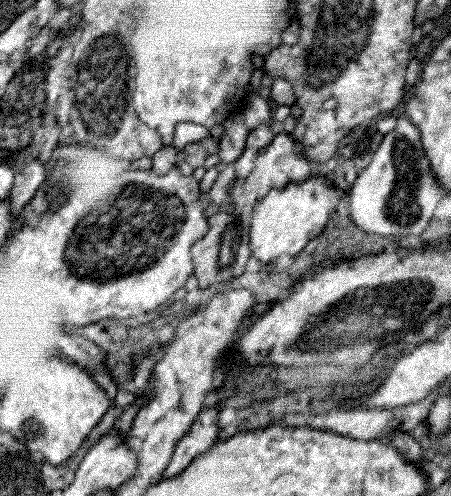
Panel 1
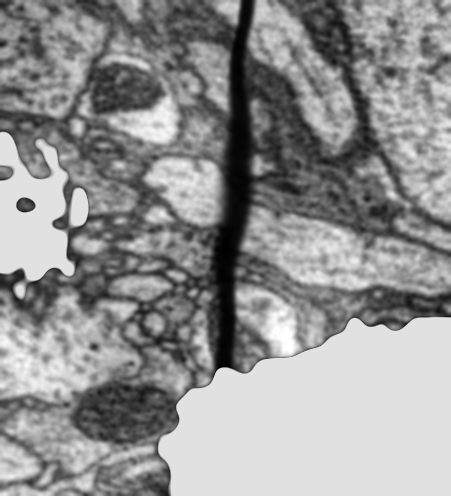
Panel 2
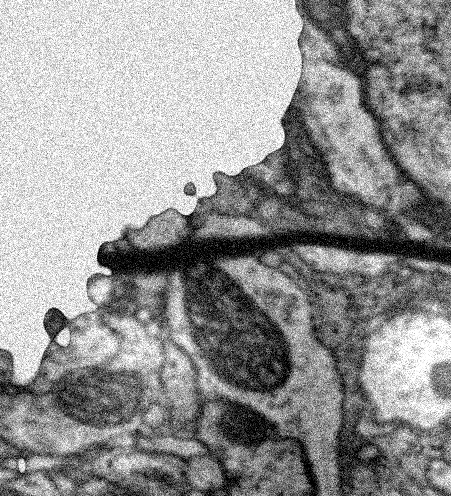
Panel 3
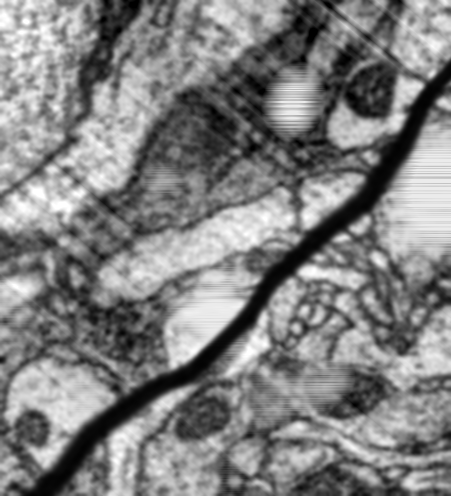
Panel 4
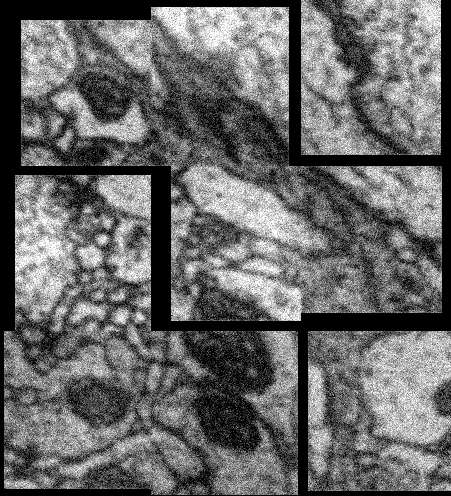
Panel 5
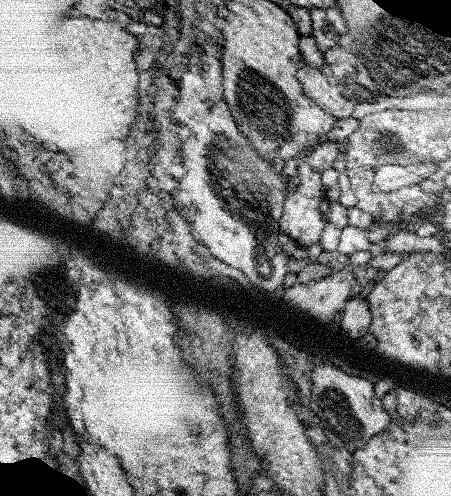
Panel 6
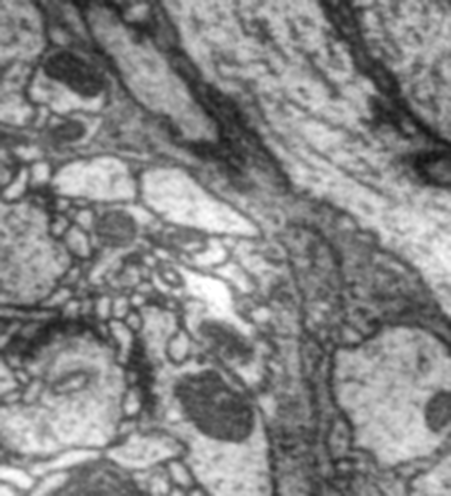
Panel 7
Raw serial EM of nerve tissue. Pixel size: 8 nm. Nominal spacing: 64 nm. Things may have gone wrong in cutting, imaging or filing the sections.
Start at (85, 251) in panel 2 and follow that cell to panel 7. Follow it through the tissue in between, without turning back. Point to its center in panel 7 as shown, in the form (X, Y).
(78, 241)

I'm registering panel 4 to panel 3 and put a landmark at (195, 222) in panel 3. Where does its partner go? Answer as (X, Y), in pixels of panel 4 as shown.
(271, 207)

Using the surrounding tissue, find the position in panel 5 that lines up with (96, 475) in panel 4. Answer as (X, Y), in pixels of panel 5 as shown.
(349, 486)

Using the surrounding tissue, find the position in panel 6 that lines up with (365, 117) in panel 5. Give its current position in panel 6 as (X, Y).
(67, 285)

